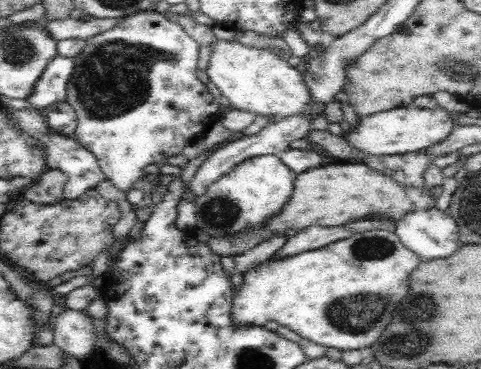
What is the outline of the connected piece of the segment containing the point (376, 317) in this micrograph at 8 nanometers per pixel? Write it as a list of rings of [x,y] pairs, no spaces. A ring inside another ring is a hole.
[[[378,229],[354,233],[352,237],[332,242],[332,245],[290,257],[273,256],[242,273],[243,281],[236,289],[231,309],[233,323],[237,327],[246,327],[276,321],[318,345],[342,351],[364,351],[378,340],[378,335],[392,321],[396,303],[408,293],[408,275],[419,263],[418,255],[406,249],[392,231]]]

